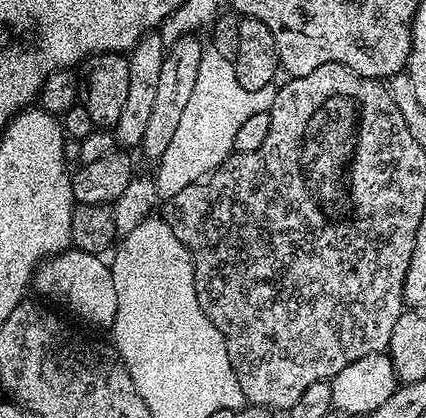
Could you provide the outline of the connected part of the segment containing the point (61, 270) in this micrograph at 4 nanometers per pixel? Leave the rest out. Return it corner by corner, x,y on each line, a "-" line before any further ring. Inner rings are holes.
70,247
64,253
57,254
42,260
37,266
37,271
33,275
32,284
37,285
37,289
45,297
50,297
54,301
54,306
62,305
69,313
74,313
85,325
94,325
97,329
108,330
115,319
117,310
117,300
115,299
115,283
113,282
113,271
108,264
101,262
102,258
95,253
84,253
84,251

